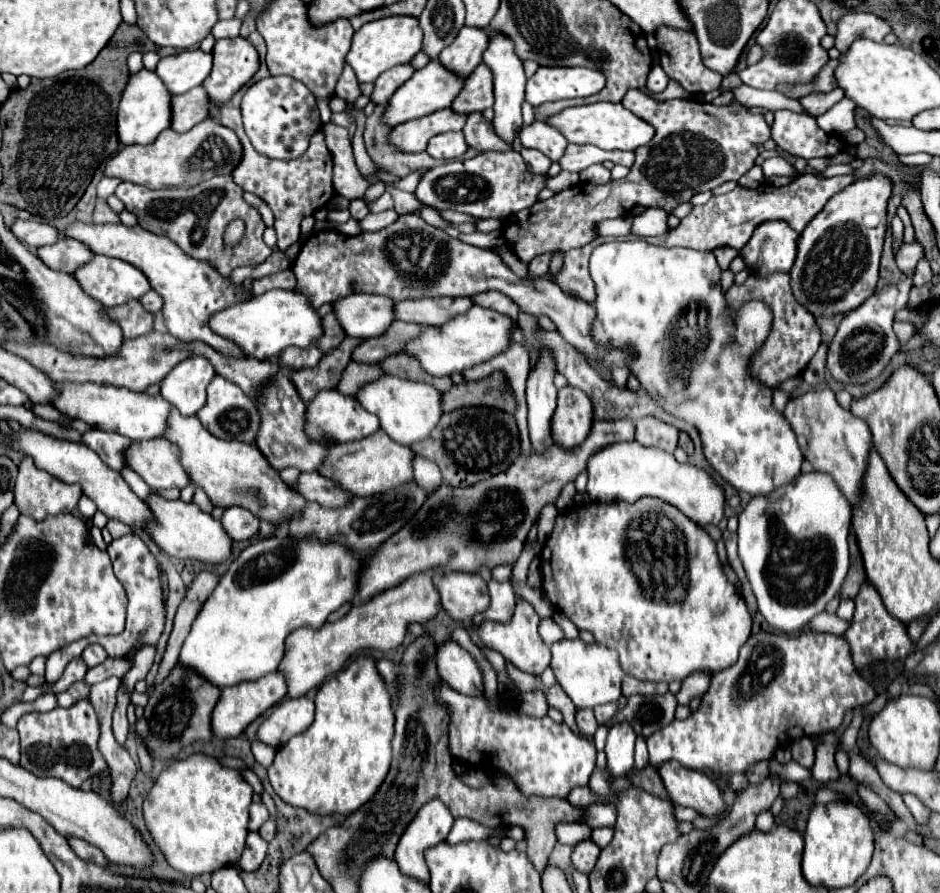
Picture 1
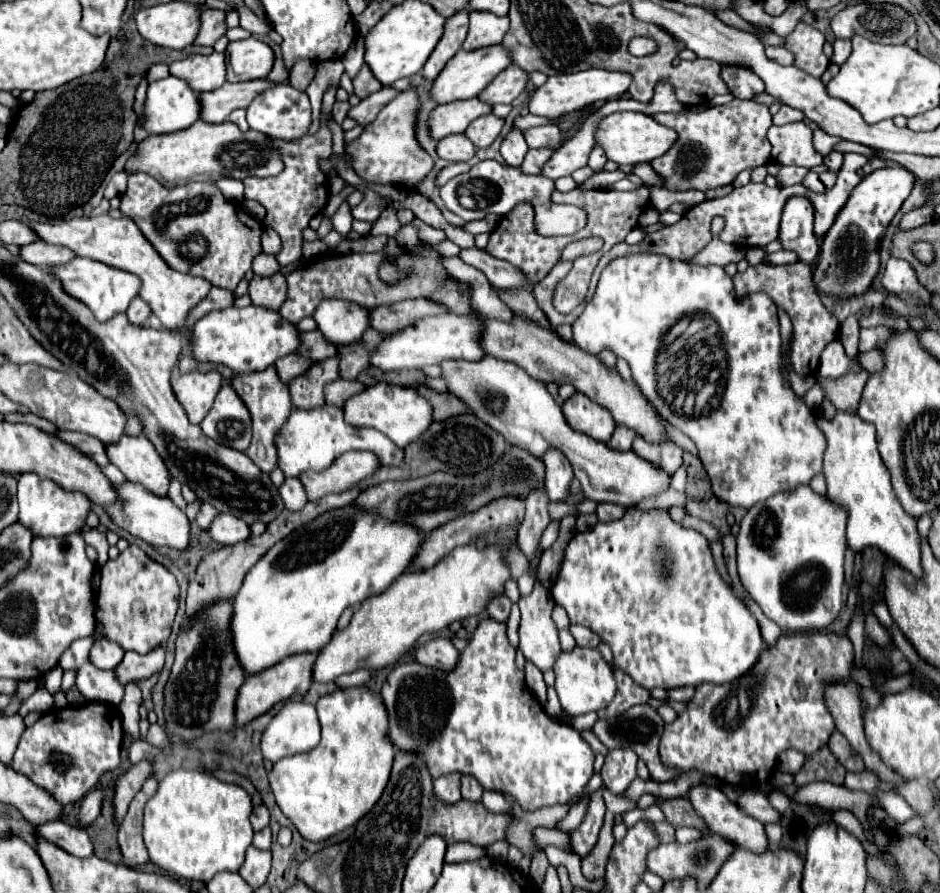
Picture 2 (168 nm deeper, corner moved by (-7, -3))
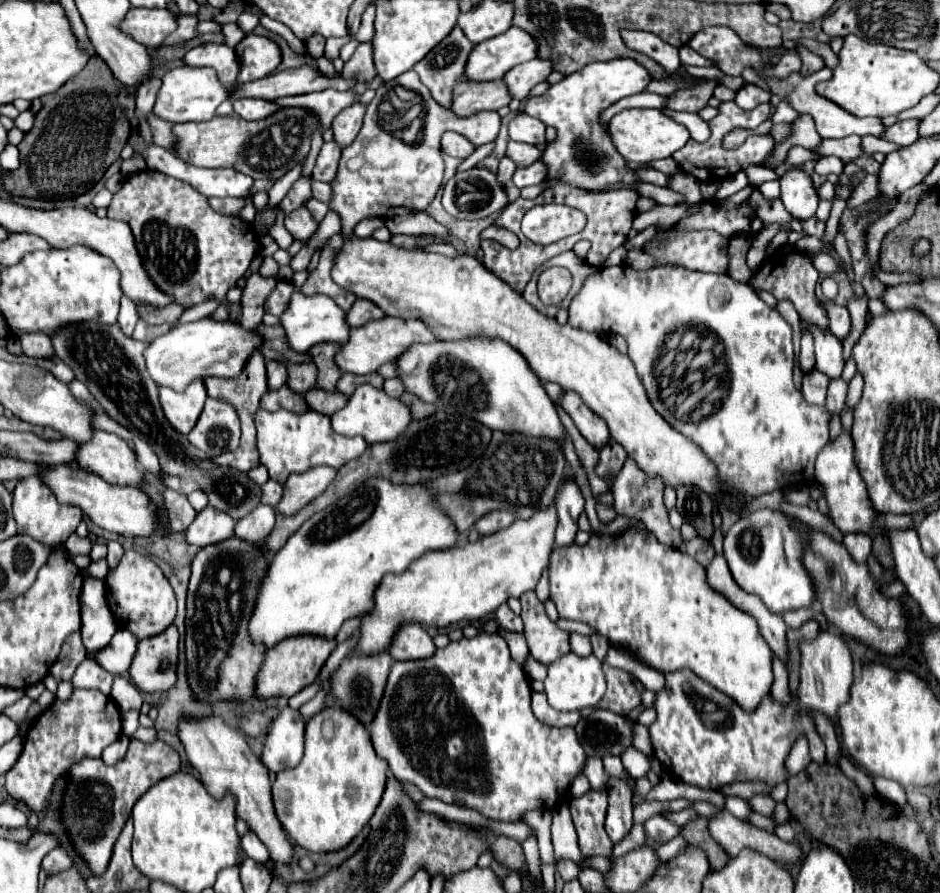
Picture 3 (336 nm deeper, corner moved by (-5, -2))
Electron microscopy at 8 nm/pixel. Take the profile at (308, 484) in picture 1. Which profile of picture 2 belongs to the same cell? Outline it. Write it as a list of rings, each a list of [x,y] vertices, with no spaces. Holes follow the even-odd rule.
[[[286,478],[286,482],[278,490],[280,490],[280,496],[282,496],[288,510],[300,510],[308,502],[308,496],[304,492],[304,484],[300,484],[298,478]]]

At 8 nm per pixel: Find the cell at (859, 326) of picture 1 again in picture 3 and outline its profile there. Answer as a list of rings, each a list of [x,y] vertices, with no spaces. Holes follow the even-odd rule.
[[[800,319],[800,325],[812,325],[810,333],[816,345],[816,369],[826,373],[830,379],[838,379],[844,369],[840,339],[830,331],[820,331],[820,327],[814,327],[814,323],[802,323]]]

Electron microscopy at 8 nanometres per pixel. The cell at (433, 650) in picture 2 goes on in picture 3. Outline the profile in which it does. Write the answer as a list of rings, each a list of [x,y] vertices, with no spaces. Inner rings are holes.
[[[408,623],[396,631],[388,651],[396,661],[406,661],[406,659],[426,659],[434,655],[436,647],[430,635],[422,629],[422,625]]]

